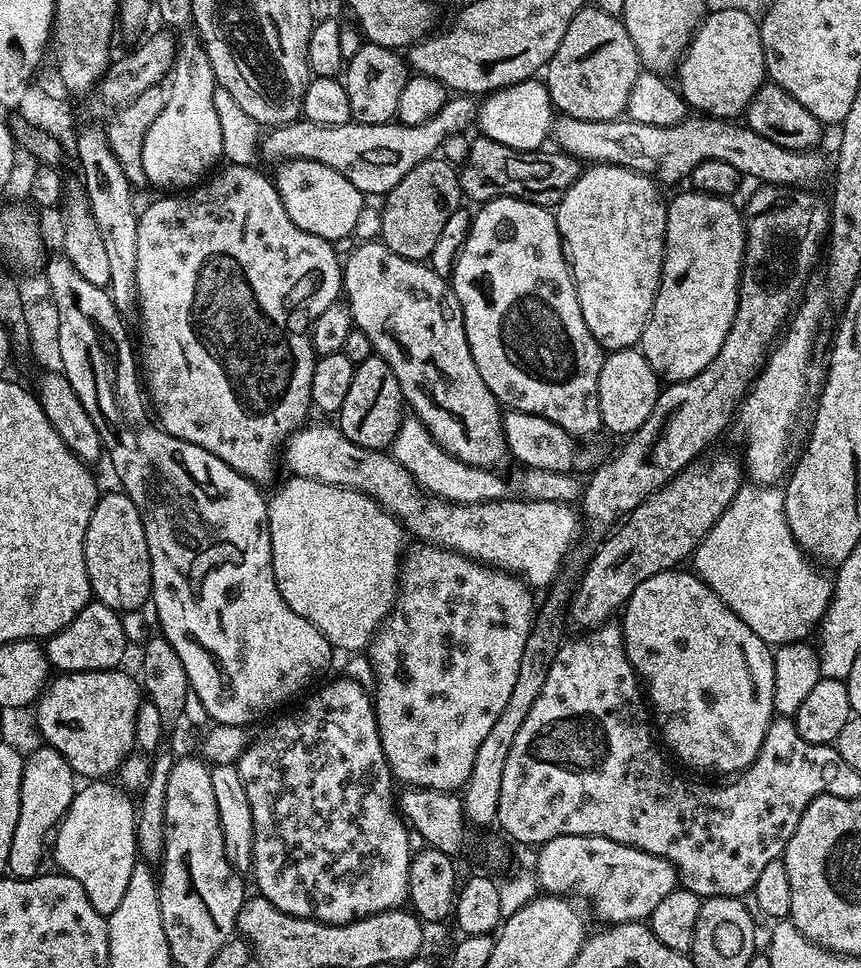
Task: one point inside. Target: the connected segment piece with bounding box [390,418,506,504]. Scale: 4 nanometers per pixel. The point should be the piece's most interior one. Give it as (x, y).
(438, 473)

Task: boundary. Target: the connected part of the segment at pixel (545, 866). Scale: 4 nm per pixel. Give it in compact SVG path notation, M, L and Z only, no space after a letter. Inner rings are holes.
M559 836L553 840L547 840L545 844L539 845L536 856L536 872L535 879L538 881L539 887L545 893L553 896L563 896L565 898L577 898L576 896L585 896L586 899L592 900L592 908L596 911L596 916L600 920L605 920L605 925L613 924L631 924L633 922L644 922L651 917L652 911L658 906L658 902L662 902L662 898L666 898L666 894L673 892L678 886L678 873L674 865L668 860L663 860L660 856L655 856L649 852L644 852L641 848L631 848L628 844L619 844L610 838L602 838L601 836Z

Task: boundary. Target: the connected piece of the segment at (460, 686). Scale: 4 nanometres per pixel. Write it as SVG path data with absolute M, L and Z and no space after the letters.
M420 546L420 549L412 557L410 556L402 564L396 603L392 611L389 612L387 620L380 625L376 635L372 638L372 643L366 649L366 657L369 663L372 664L375 676L374 709L376 725L378 726L378 734L380 735L388 769L392 771L393 777L397 781L405 780L405 785L414 788L428 788L431 792L452 794L463 789L470 778L471 767L474 764L475 755L478 754L478 748L482 745L482 740L493 729L494 722L498 722L498 716L506 708L506 702L509 701L510 694L514 693L514 682L517 681L522 650L526 650L526 638L530 634L534 619L534 604L532 608L531 596L533 593L515 575L509 574L496 566L469 560L467 556L461 556L459 552L447 548Z

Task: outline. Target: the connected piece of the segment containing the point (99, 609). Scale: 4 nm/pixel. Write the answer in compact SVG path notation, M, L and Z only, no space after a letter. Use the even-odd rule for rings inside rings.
M89 602L66 627L46 640L46 655L53 669L66 672L107 672L121 667L124 651L130 647L122 630L121 613L99 602Z

